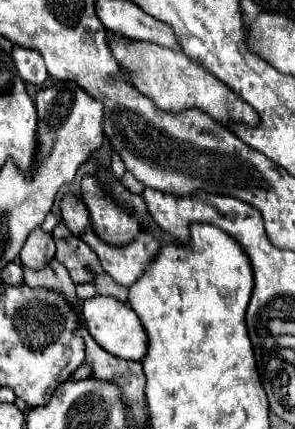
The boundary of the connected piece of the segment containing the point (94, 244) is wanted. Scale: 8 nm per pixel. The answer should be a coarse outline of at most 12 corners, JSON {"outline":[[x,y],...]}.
{"outline":[[91,223],[79,237],[103,269],[129,287],[161,247],[149,229],[123,247],[103,243]]}

